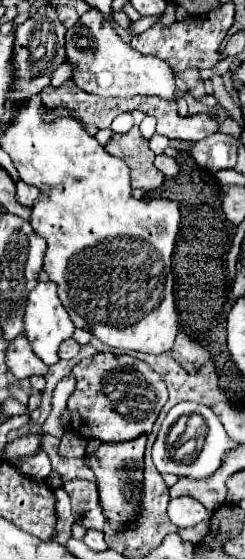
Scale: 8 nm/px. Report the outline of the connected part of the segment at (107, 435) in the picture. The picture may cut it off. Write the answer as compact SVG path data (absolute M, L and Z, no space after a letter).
M95 354L91 358L83 358L72 369L77 376L77 386L69 398L71 412L71 428L75 434L83 438L97 438L101 442L125 442L133 440L141 434L149 434L161 408L167 402L167 386L161 376L149 368L143 360L131 356L115 356L115 354Z

